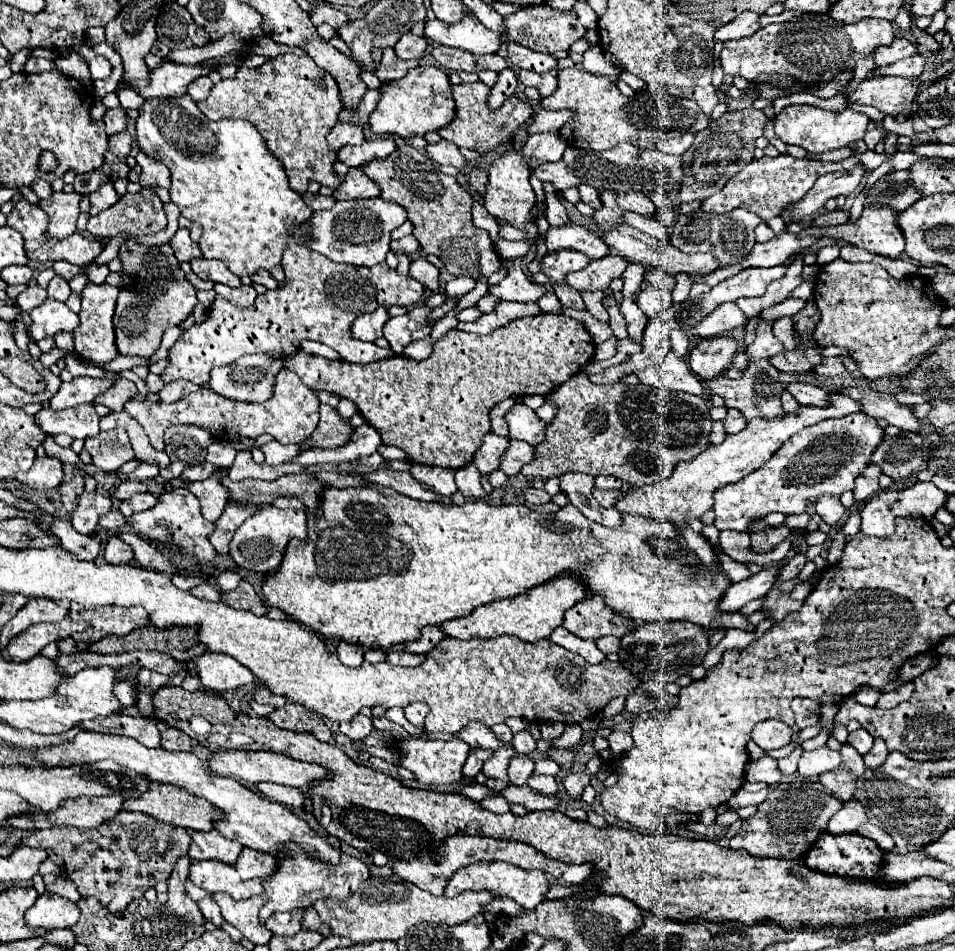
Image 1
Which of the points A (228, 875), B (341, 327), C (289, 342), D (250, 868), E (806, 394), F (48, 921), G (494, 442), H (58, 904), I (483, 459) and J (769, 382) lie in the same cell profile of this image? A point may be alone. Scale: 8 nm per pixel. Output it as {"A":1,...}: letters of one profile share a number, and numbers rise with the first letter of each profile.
{"A":1,"B":2,"C":2,"D":3,"E":4,"F":5,"G":6,"H":5,"I":6,"J":7}

